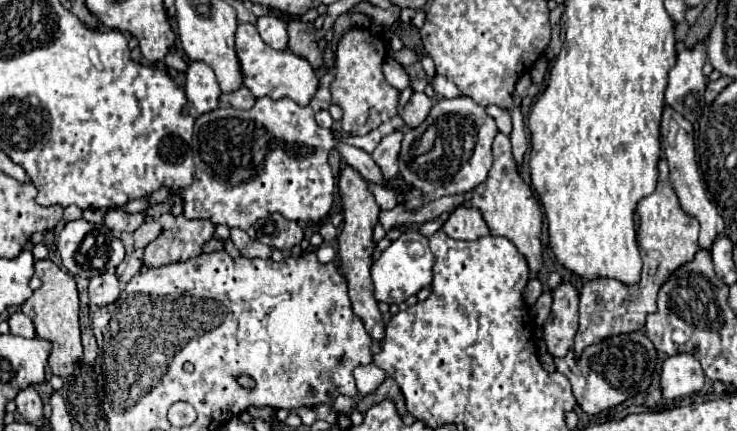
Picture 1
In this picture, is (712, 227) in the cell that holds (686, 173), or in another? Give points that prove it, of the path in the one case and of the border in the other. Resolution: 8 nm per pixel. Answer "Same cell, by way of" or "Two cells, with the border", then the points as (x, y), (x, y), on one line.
Same cell, by way of (701, 200)

